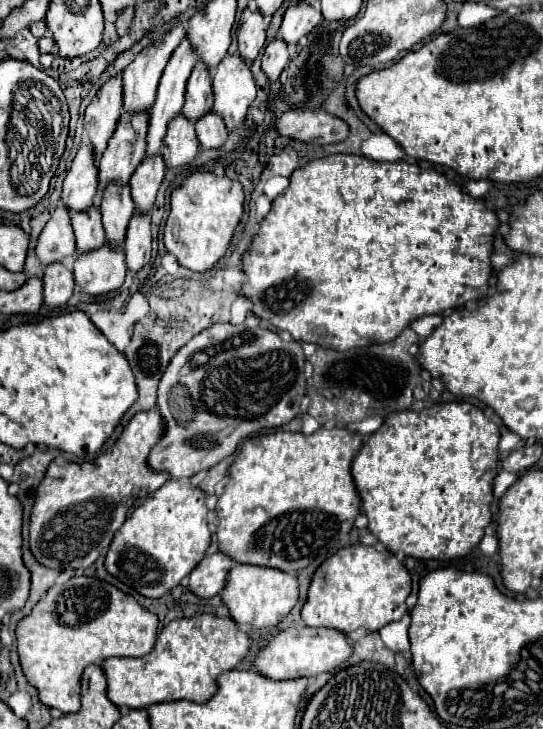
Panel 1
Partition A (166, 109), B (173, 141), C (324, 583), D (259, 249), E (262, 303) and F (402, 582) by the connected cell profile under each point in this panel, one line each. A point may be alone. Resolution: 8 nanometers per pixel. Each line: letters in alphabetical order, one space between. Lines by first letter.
A
B
C F
D E

